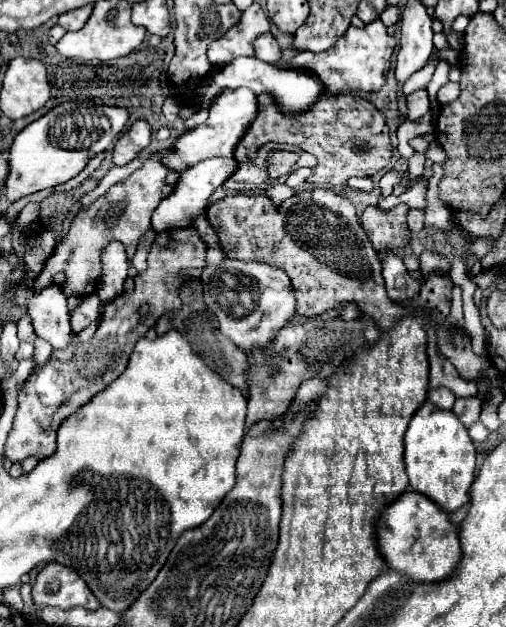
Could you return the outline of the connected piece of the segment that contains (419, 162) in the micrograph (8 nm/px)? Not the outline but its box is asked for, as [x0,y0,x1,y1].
[409,153,425,179]

